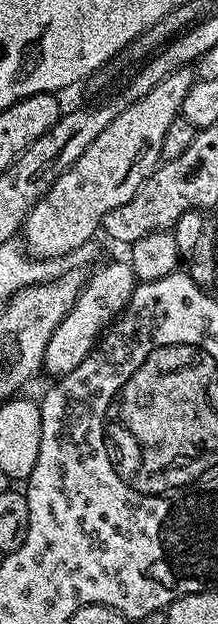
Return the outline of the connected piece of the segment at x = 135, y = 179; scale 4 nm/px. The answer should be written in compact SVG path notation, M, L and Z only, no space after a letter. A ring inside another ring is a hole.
M188 67L166 75L166 79L158 83L154 91L142 95L142 99L138 99L132 105L125 105L123 111L110 123L110 127L106 127L106 131L102 131L102 135L98 135L98 139L94 139L94 143L90 143L90 147L86 147L82 155L78 155L76 162L53 183L50 191L46 191L46 195L24 220L22 241L33 257L64 259L67 253L68 256L75 254L76 250L93 240L91 237L95 235L96 229L98 233L103 226L104 217L110 210L122 207L122 203L126 203L135 195L138 187L142 187L144 180L161 164L162 139L166 136L170 123L174 123L174 119L180 116L182 99L186 99L193 80L193 70Z

